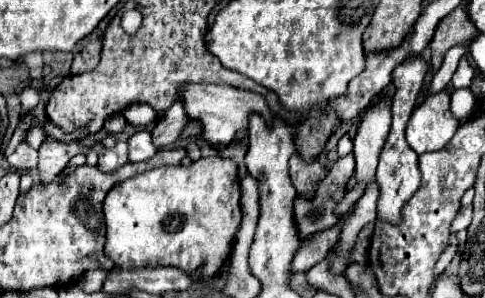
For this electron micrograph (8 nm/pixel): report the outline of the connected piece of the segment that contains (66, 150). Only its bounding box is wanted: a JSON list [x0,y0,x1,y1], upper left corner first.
[38,137,104,183]

